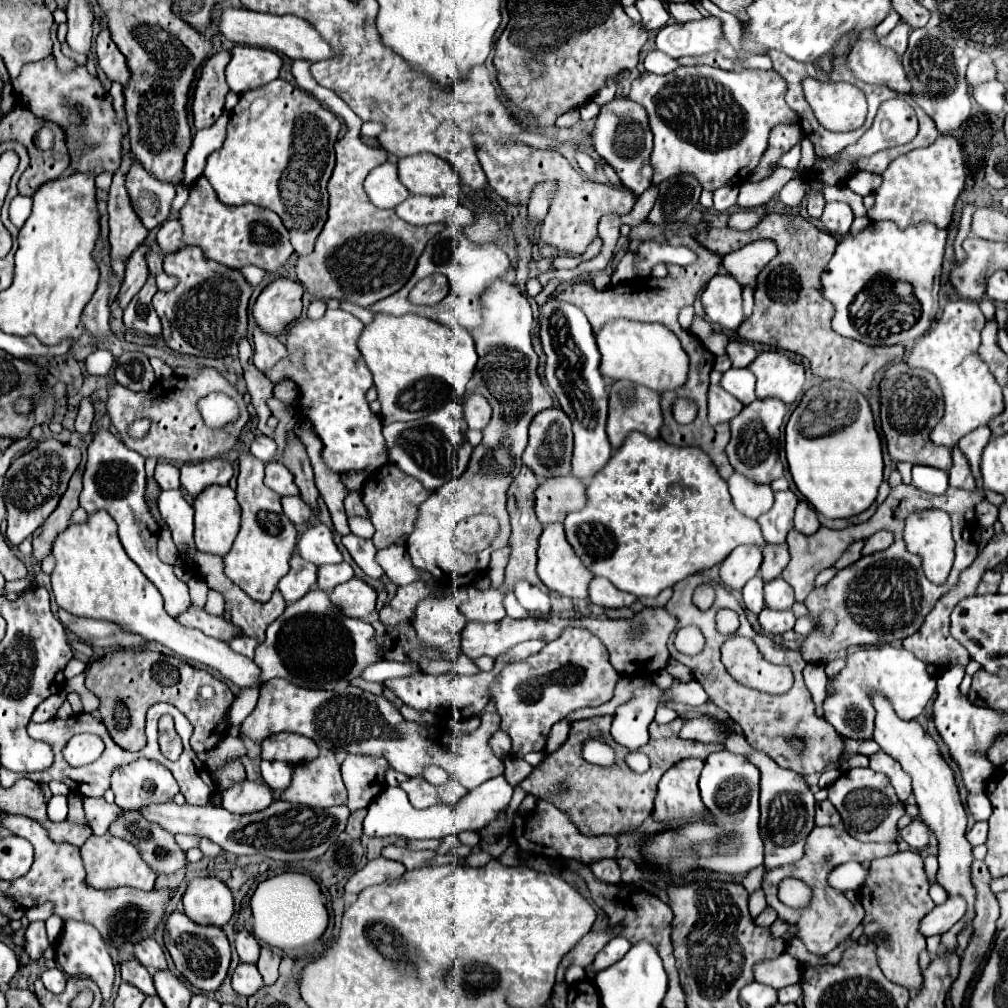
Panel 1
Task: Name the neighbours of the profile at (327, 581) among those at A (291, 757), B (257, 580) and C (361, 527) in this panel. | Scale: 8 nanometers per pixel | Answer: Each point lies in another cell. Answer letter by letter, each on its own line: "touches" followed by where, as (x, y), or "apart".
A: apart
B: apart
C: apart

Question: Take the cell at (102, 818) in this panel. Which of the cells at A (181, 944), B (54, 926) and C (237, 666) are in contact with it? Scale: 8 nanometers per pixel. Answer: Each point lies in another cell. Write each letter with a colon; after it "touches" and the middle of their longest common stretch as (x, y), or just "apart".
A: apart
B: apart
C: apart

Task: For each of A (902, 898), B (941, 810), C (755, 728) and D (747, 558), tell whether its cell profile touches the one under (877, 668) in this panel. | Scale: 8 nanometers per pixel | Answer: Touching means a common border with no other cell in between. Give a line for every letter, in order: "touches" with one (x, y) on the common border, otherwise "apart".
A: apart
B: touches (892, 708)
C: touches (831, 726)
D: apart

